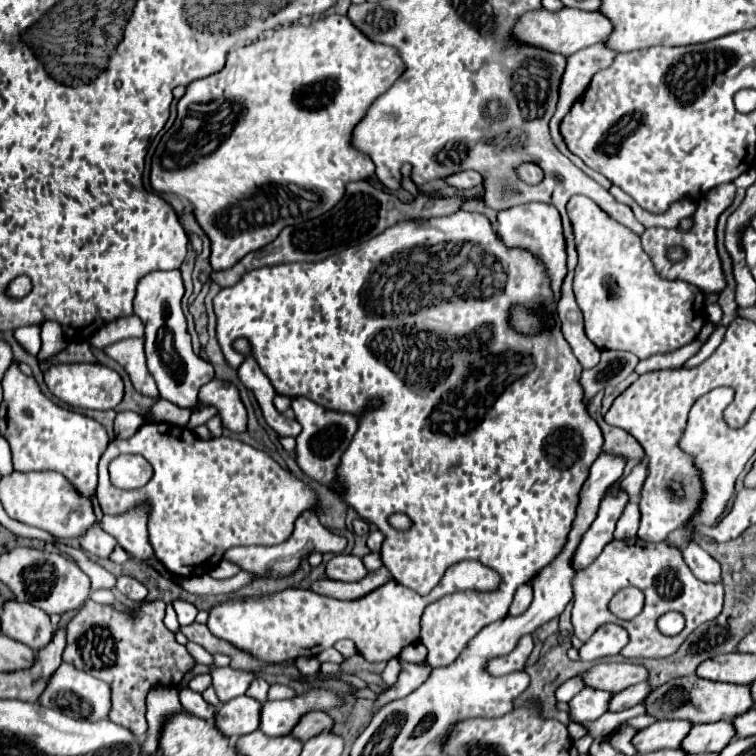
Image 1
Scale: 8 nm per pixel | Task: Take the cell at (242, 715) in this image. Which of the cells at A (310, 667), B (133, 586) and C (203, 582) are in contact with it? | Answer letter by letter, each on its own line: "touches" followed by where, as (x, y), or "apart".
A: apart
B: apart
C: apart

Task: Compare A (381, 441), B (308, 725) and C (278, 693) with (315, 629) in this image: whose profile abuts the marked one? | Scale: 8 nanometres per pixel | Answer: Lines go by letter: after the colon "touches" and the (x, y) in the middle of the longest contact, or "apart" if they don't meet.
A: touches (455, 592)
B: apart
C: apart

